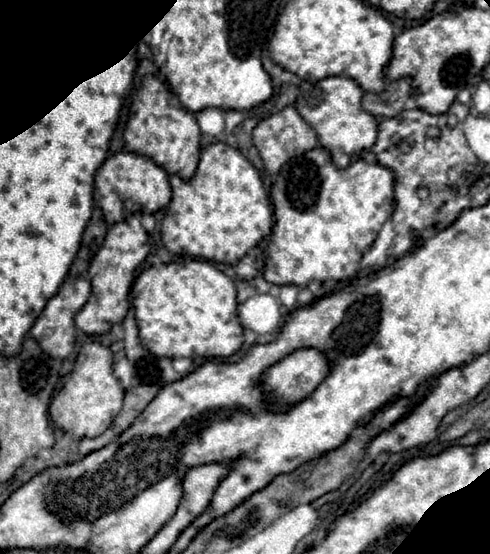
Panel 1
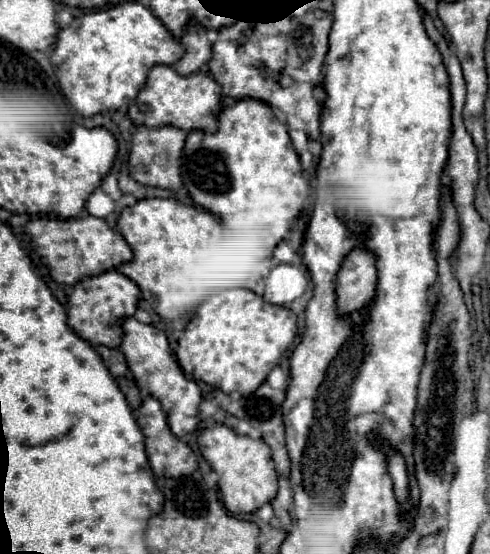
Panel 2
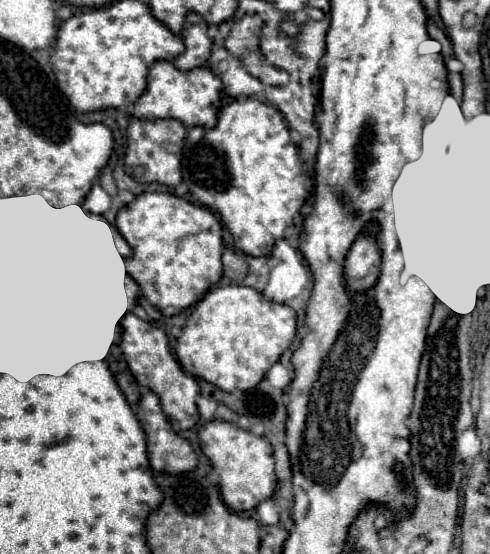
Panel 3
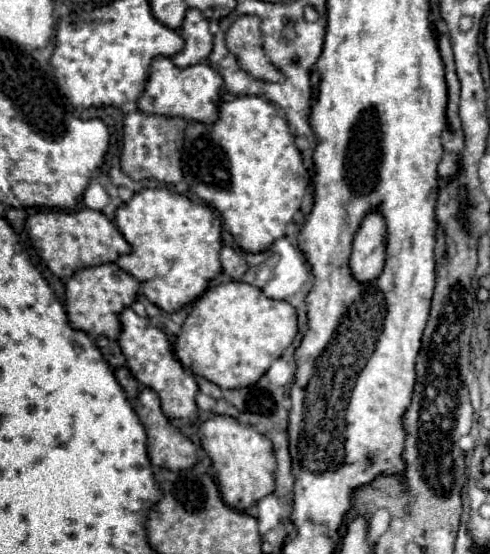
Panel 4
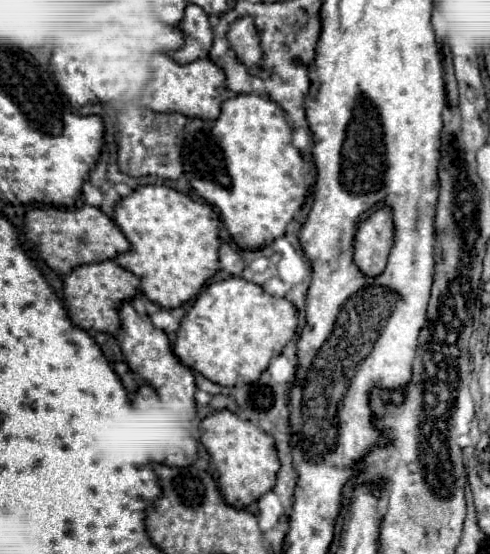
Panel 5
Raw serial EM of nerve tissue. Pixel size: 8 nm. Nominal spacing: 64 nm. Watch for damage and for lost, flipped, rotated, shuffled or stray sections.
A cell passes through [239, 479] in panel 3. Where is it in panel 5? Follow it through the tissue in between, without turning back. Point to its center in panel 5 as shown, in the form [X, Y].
[245, 457]

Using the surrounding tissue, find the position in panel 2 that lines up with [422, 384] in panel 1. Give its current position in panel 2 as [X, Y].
[438, 204]

